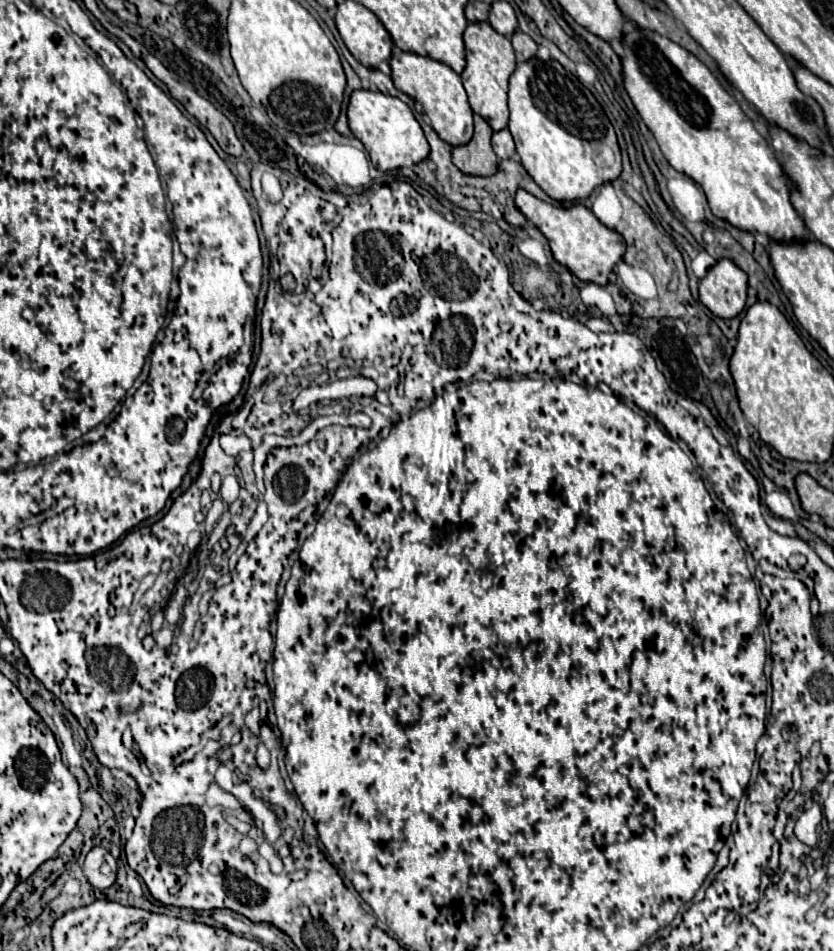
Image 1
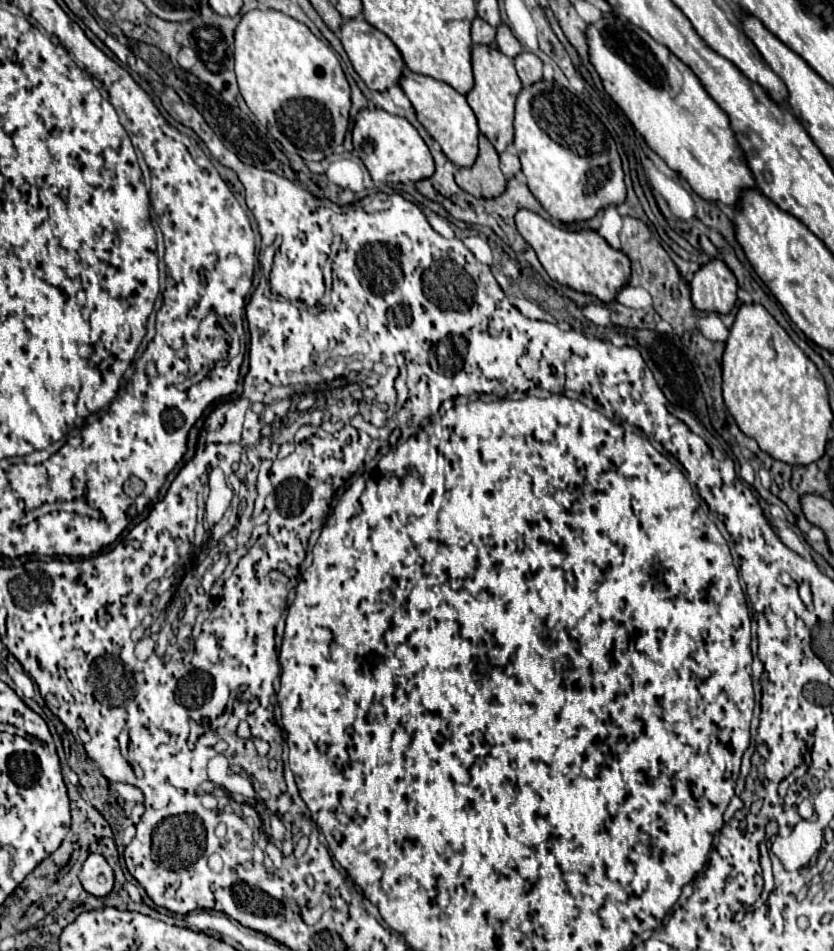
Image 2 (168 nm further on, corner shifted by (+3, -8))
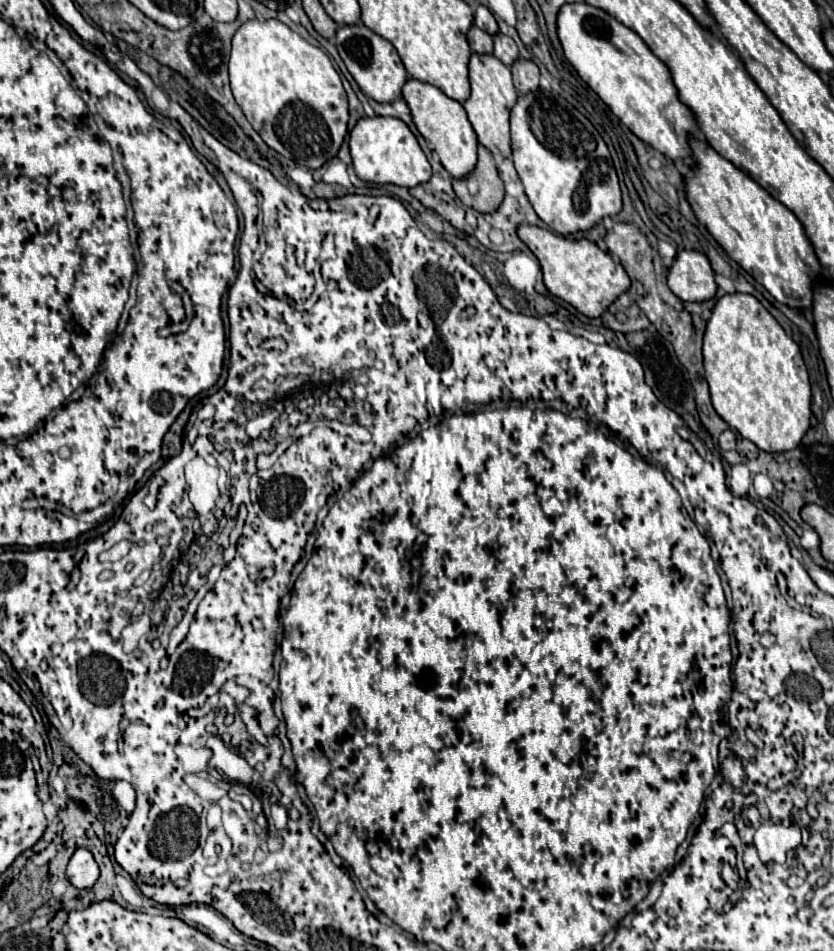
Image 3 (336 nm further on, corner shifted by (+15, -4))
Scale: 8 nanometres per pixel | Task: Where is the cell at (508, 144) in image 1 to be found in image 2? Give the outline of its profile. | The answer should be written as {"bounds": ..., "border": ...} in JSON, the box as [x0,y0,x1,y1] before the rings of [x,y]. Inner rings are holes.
{"bounds":[501,152,521,178],"border":[[[503,152],[503,154],[501,154],[501,170],[503,170],[503,174],[505,174],[507,178],[517,176],[517,174],[521,172],[521,162],[519,162],[519,158],[517,158],[515,154],[511,154],[511,152]]]}

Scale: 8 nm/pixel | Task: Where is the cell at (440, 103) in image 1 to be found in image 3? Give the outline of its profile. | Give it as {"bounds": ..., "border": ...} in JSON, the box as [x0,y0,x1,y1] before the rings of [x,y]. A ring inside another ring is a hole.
{"bounds":[403,78,477,178],"border":[[[407,78],[405,86],[403,86],[403,98],[405,98],[407,106],[411,108],[413,124],[417,126],[421,136],[431,144],[431,148],[437,152],[445,170],[453,178],[467,176],[477,162],[477,136],[471,128],[465,108],[457,100],[443,94],[439,88],[427,84],[427,82],[415,80],[415,78]]]}

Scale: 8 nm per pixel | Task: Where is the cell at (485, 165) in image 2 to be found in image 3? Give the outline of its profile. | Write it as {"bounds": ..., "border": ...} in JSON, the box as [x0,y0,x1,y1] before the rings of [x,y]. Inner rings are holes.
{"bounds":[453,146,505,212],"border":[[[479,146],[477,152],[477,166],[467,178],[453,178],[453,190],[461,198],[463,204],[471,206],[473,210],[479,212],[493,212],[501,204],[505,190],[503,182],[495,170],[495,160],[493,154],[485,148]],[[471,184],[477,186],[477,192],[471,194]]]}

